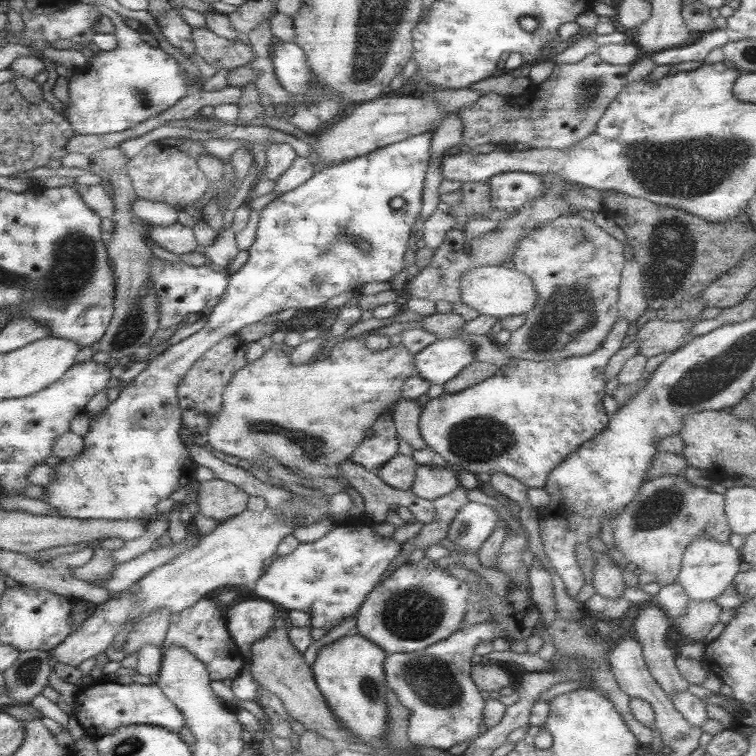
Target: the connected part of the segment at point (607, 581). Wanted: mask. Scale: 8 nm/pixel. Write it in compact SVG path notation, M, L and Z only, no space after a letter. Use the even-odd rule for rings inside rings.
M595 552L594 578L592 579L595 594L604 598L623 598L627 586L622 579L622 568L610 563L606 554Z

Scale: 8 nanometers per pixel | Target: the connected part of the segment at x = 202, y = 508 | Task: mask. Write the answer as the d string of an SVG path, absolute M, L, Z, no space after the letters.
M218 479L200 484L197 493L199 511L219 522L245 511L250 498L234 484Z

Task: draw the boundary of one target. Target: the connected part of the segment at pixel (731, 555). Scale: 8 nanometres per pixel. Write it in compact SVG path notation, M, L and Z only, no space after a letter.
M699 536L685 548L677 583L684 589L689 600L715 601L732 584L740 572L741 553L729 542L714 540L712 536Z

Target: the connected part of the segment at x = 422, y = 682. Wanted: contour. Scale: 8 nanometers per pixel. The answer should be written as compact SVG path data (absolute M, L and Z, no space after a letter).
M494 623L471 625L418 652L387 655L384 661L385 682L387 688L394 692L398 700L409 711L407 738L413 745L432 747L442 751L467 740L474 740L489 730L483 721L485 700L471 677L472 656L475 654L476 645L482 641L493 641L498 637L504 638L503 634L504 631L498 629Z

